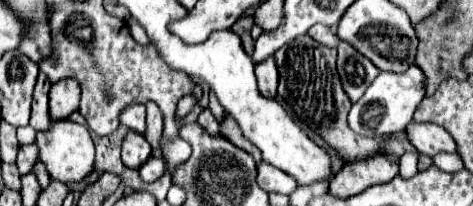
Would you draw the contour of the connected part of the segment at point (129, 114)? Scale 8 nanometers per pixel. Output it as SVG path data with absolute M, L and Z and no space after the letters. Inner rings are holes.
M130 103L122 109L122 115L120 115L120 123L132 127L134 131L142 133L144 135L144 123L146 123L146 109L144 105L140 103Z

